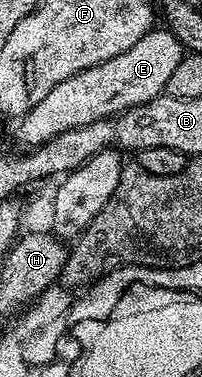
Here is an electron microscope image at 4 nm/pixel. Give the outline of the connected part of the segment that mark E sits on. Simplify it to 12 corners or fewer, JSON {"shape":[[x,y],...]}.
{"shape":[[156,26],[18,121],[28,149],[164,95],[185,49]]}

